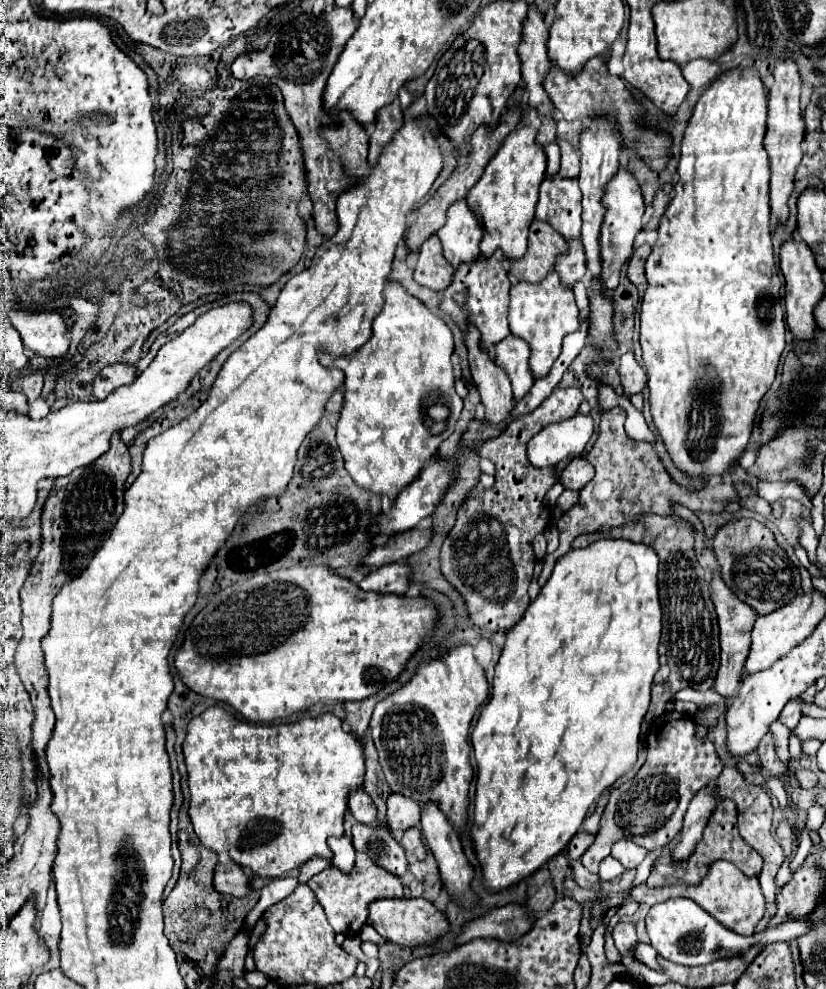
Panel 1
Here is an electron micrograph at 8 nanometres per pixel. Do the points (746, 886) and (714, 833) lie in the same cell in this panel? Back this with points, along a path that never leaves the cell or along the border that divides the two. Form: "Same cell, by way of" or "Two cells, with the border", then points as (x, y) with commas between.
Two cells, with the border (654, 887), (681, 884), (697, 885), (708, 874), (710, 867), (719, 860), (734, 863), (746, 875), (758, 876)

